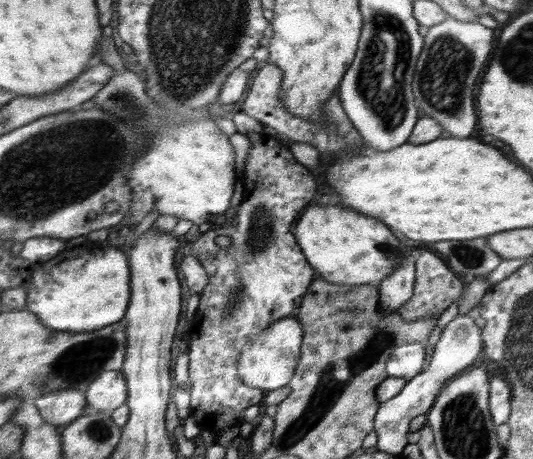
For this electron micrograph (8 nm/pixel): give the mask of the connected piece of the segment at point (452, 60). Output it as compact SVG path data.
M448 16L434 24L424 36L422 52L417 58L412 81L415 105L432 117L452 136L466 138L472 134L476 124L476 96L484 69L492 57L494 29L476 22L462 22Z

